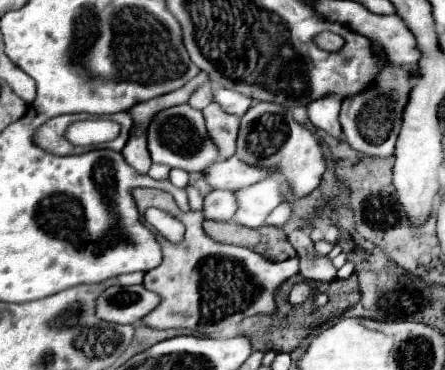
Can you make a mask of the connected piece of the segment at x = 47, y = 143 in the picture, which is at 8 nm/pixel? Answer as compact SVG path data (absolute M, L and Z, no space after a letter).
M77 113L77 115L57 115L49 121L45 121L37 131L35 131L35 145L41 147L47 153L53 155L77 155L83 153L83 147L75 147L65 139L65 129L73 121L81 119L93 119L93 115L87 113Z

